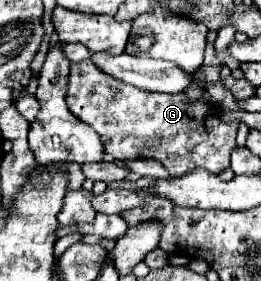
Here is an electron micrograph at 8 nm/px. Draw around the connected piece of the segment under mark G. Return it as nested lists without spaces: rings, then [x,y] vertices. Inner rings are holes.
[[[91,60],[71,64],[67,106],[81,122],[89,124],[99,134],[107,154],[111,154],[117,160],[139,160],[139,158],[157,160],[165,166],[165,170],[171,176],[185,174],[191,168],[203,168],[211,174],[219,174],[221,170],[229,168],[229,156],[237,146],[235,136],[239,122],[225,122],[205,98],[191,100],[187,96],[187,90],[181,90],[177,94],[141,90],[103,74]]]

